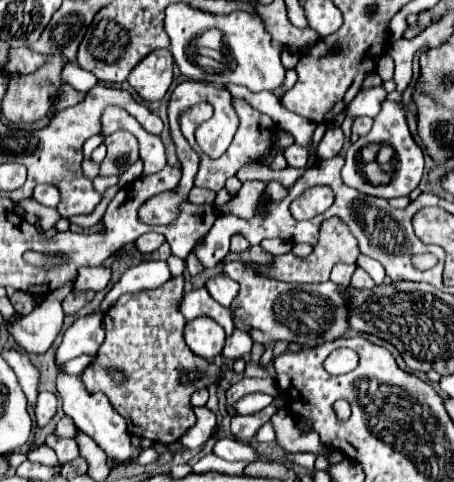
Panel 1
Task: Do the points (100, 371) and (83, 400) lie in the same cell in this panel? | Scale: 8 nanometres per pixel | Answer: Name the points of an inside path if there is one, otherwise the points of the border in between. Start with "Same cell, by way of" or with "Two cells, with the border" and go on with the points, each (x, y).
Two cells, with the border (80, 376), (81, 381), (83, 381), (88, 390), (103, 392), (107, 395), (113, 409), (126, 420), (127, 431), (132, 436)

